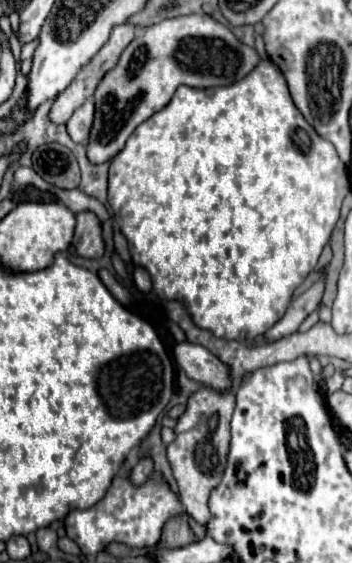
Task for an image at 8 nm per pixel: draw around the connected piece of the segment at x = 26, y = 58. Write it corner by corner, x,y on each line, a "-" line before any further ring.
33,39
33,41
25,43
25,45
23,45
23,49
21,49
21,69
23,69
23,73
25,73
25,75
31,71
33,53
35,53
37,45
39,45
39,41
37,41
37,39

